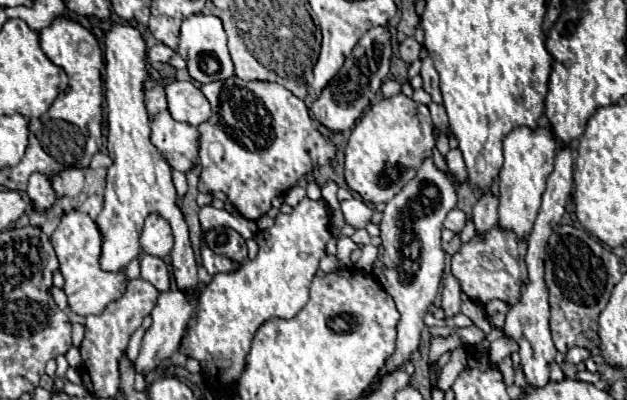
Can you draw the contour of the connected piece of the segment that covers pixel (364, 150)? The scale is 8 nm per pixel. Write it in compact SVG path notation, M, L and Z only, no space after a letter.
M402 93L382 99L352 129L346 145L344 177L348 189L358 193L366 203L388 203L414 175L420 161L432 153L432 119L426 105L414 103Z

